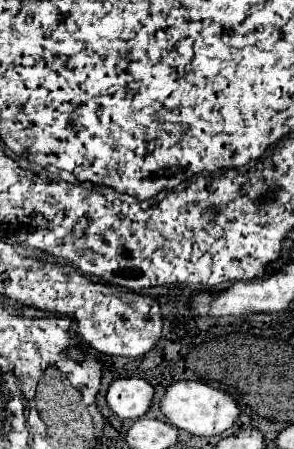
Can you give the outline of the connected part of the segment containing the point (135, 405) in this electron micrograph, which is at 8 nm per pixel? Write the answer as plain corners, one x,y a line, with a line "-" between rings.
121,378
109,386
107,404
119,418
141,418
153,402
155,388
143,378

